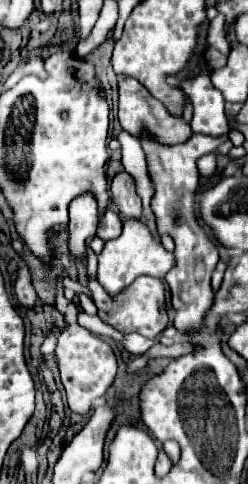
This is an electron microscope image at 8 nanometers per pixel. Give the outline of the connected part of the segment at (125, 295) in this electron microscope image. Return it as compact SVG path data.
M149 275L137 277L125 291L119 291L117 295L109 295L97 279L89 279L89 289L93 291L93 301L99 309L99 317L109 323L111 327L123 331L123 333L139 333L147 339L159 337L159 333L167 327L167 307L165 307L165 285L161 279L153 279Z

